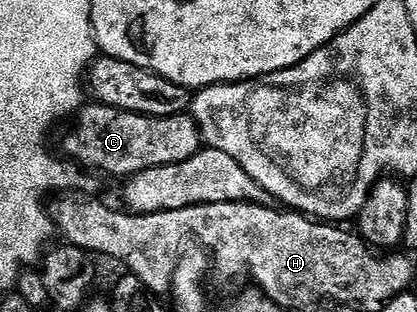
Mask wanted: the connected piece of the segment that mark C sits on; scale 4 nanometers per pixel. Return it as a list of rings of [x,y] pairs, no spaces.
[[[90,101],[73,116],[72,122],[74,124],[71,125],[70,132],[62,139],[63,149],[61,150],[79,167],[83,169],[91,167],[94,171],[107,171],[110,175],[129,177],[139,175],[141,171],[156,169],[160,165],[176,165],[180,161],[188,161],[188,157],[196,157],[196,153],[204,147],[198,122],[190,113],[172,117],[152,117]]]

